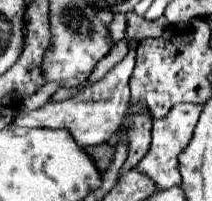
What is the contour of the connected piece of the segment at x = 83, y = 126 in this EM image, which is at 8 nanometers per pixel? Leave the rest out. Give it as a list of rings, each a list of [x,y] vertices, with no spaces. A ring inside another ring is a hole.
[[[128,51],[128,55],[112,71],[108,71],[104,79],[100,79],[98,83],[80,91],[72,99],[66,99],[60,103],[48,101],[40,109],[34,109],[28,113],[24,113],[24,111],[18,113],[16,125],[18,127],[52,127],[52,129],[66,127],[74,135],[74,139],[84,147],[106,143],[112,135],[116,135],[124,127],[124,123],[130,115],[128,79],[130,79],[132,69],[134,69],[134,57],[136,57],[136,53]]]

